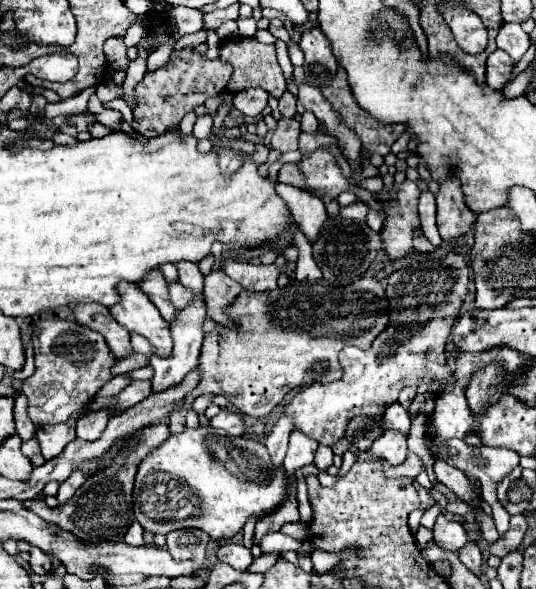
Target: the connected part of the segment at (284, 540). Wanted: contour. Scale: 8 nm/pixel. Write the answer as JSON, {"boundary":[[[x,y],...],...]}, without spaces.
{"boundary":[[[268,533],[260,539],[260,551],[262,553],[284,553],[284,551],[296,551],[300,547],[300,541],[282,533]]]}

